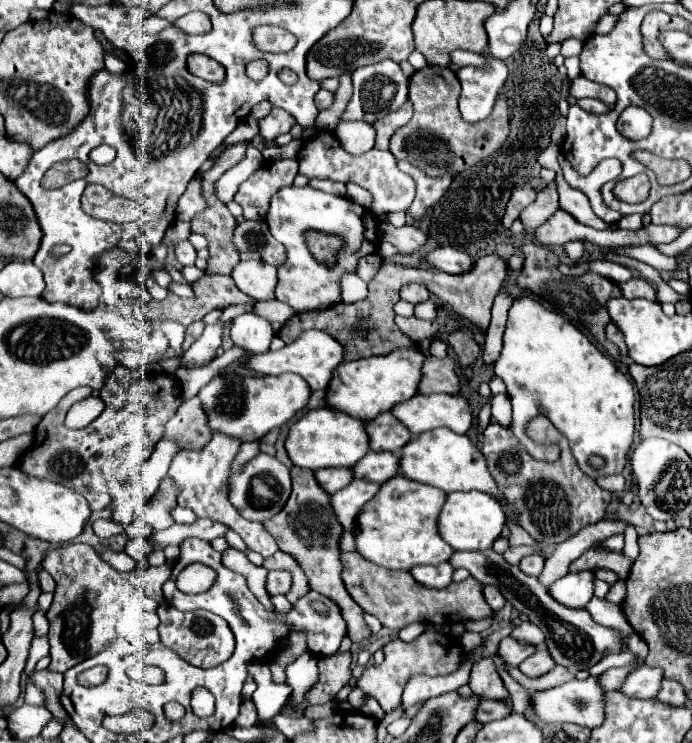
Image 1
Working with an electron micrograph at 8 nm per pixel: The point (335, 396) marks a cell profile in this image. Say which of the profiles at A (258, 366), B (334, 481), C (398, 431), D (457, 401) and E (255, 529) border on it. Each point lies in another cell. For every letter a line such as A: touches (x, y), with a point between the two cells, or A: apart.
A: touches (333, 373)
B: apart
C: touches (377, 415)
D: touches (403, 401)
E: apart

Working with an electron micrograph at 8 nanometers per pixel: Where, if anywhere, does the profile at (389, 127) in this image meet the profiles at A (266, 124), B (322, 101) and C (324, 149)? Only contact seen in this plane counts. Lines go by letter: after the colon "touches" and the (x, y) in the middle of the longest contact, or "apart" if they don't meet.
A: apart
B: apart
C: touches (381, 149)

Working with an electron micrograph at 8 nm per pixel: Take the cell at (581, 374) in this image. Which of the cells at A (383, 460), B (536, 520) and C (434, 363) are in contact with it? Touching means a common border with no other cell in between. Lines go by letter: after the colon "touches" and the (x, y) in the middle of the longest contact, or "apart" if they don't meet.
A: apart
B: touches (576, 460)
C: apart

